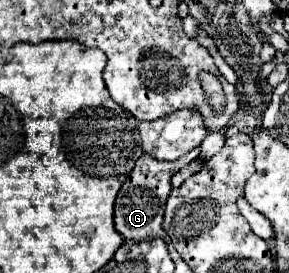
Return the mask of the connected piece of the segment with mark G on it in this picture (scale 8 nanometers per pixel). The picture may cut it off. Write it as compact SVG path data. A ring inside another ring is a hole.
M194 148L192 152L188 152L186 156L174 160L174 162L162 162L162 160L156 160L148 154L142 154L136 160L136 166L134 166L132 174L126 178L126 182L122 184L122 188L118 192L118 198L116 198L116 206L114 206L114 228L124 240L142 242L142 240L162 238L166 234L162 230L162 218L164 218L166 198L172 190L170 180L188 162L198 158L198 154L200 154L200 148Z

